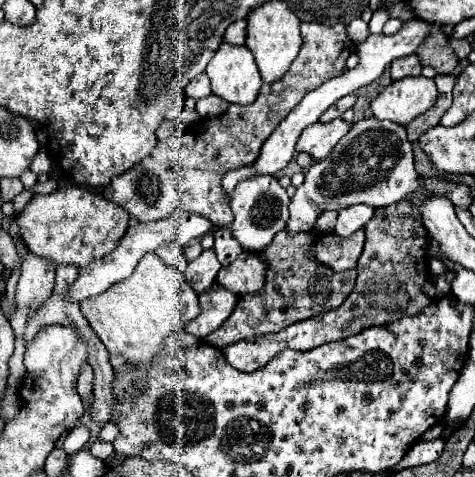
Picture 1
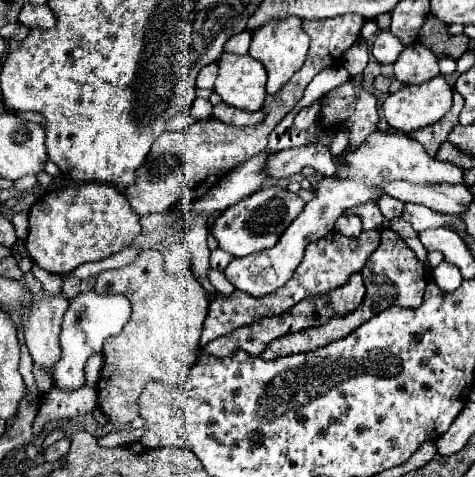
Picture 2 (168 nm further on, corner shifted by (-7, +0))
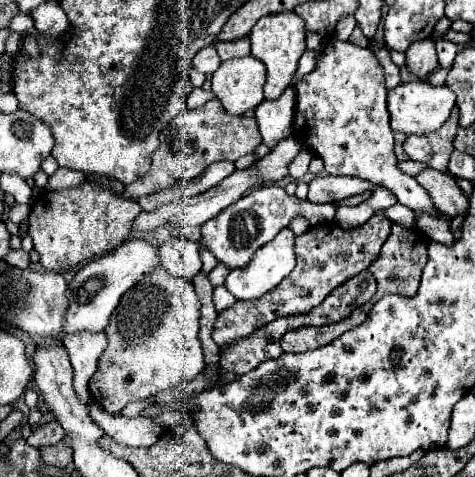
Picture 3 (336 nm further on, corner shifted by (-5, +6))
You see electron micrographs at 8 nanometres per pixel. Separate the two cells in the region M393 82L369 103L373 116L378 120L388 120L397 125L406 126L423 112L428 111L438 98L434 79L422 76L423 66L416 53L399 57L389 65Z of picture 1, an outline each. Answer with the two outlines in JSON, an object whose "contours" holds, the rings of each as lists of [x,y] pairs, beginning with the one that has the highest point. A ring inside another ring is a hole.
{"contours":[[[[416,53],[406,55],[406,57],[399,57],[389,65],[390,76],[393,81],[404,79],[405,77],[418,77],[423,71],[422,62]]],[[[422,76],[393,81],[369,103],[373,116],[406,126],[428,111],[438,98],[434,79]]]]}

